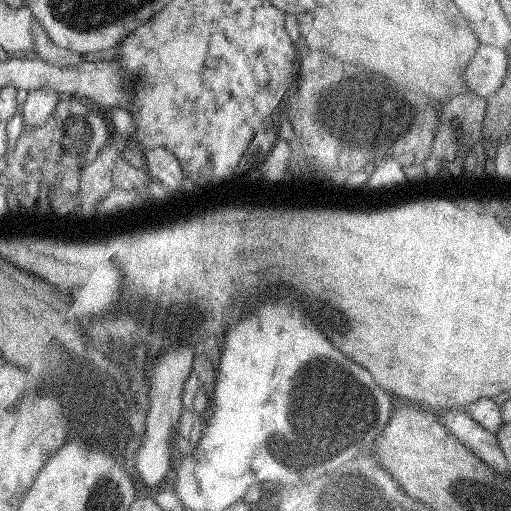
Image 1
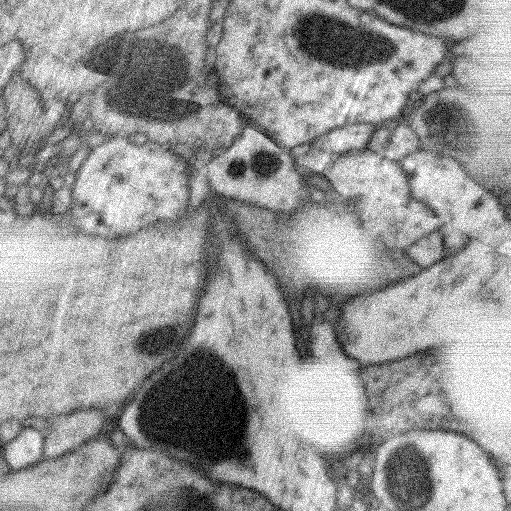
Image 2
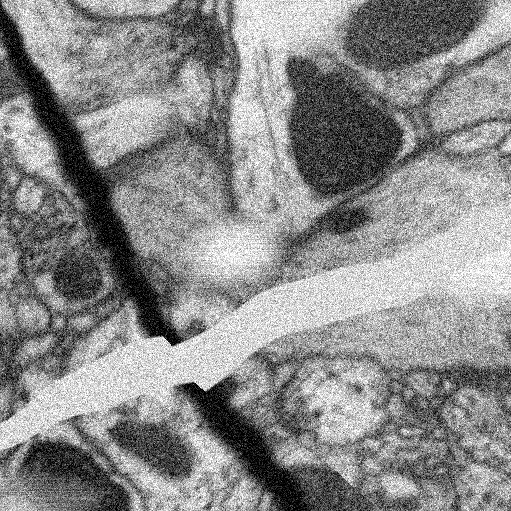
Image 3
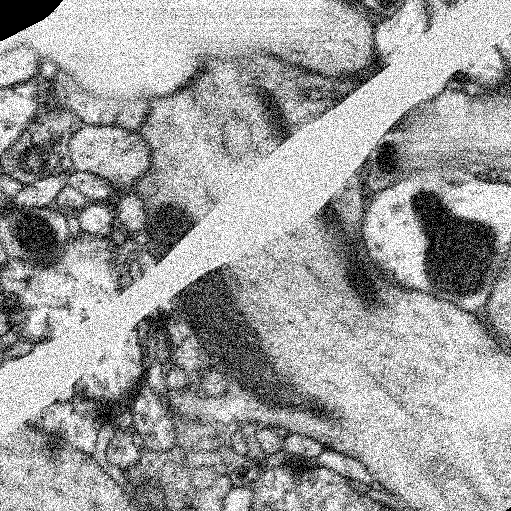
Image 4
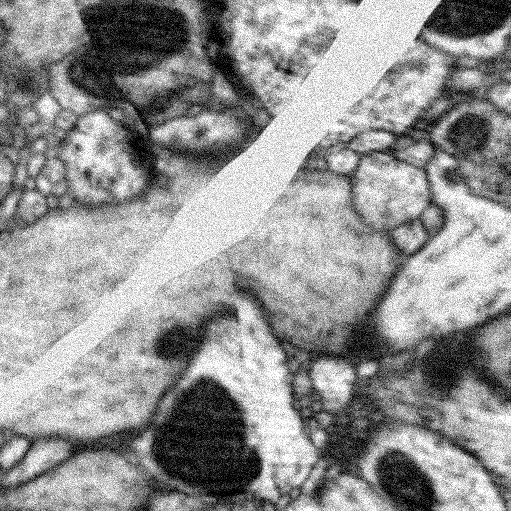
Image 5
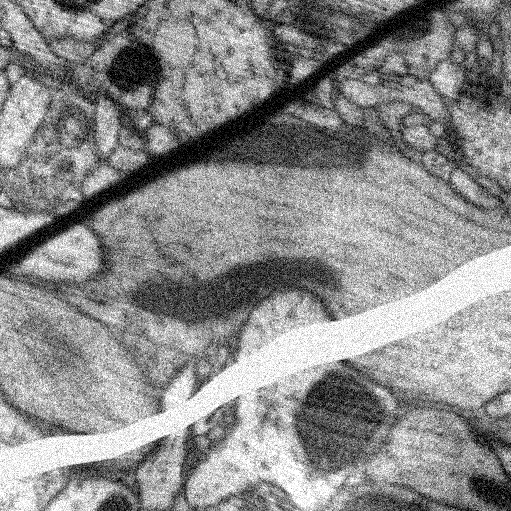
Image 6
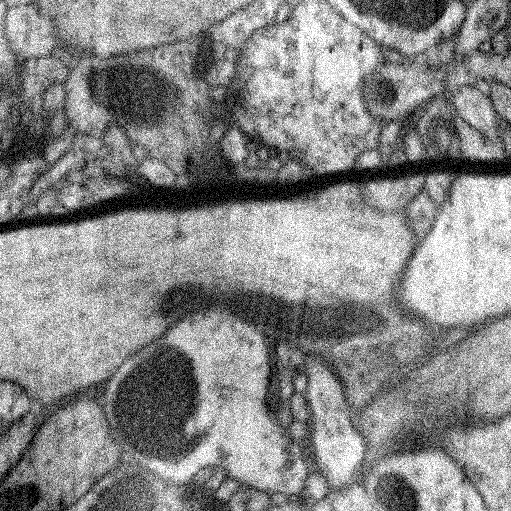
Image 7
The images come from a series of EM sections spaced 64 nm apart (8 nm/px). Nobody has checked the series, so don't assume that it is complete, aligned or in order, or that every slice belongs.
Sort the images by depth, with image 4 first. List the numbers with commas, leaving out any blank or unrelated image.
4, 6, 7, 1, 5, 3, 2

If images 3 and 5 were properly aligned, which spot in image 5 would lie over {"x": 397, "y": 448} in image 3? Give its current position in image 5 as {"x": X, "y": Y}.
{"x": 37, "y": 127}

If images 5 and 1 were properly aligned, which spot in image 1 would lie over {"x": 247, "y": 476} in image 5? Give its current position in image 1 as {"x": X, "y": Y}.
{"x": 280, "y": 449}

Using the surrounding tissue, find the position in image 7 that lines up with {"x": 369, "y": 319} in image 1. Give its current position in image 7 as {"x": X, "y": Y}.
{"x": 128, "y": 300}

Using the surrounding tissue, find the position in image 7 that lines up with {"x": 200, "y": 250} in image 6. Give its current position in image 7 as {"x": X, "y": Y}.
{"x": 310, "y": 280}

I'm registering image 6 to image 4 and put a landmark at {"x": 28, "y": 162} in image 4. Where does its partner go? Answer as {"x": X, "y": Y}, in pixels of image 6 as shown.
{"x": 74, "y": 122}

